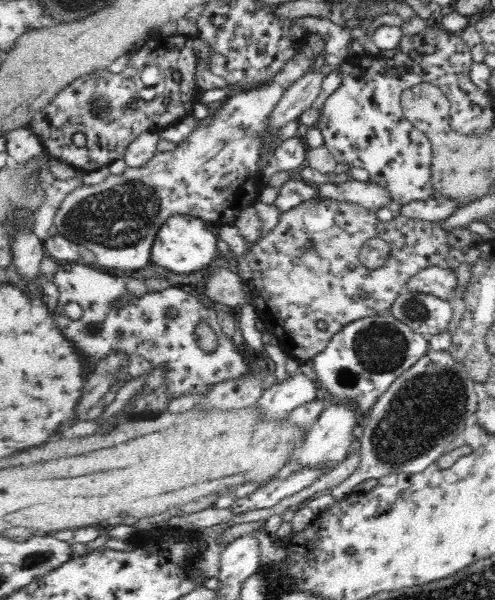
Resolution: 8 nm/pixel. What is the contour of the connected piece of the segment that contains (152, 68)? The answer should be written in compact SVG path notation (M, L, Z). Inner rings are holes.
M161 34L152 38L147 37L143 47L134 55L130 55L121 73L115 74L108 69L101 69L78 77L64 87L43 110L34 113L28 128L37 134L50 157L73 164L83 172L107 166L111 161L123 158L128 145L139 135L147 131L158 133L161 129L191 114L191 107L196 103L195 97L201 91L195 83L197 52L208 61L209 48L198 38L187 38L178 34L170 37ZM175 73L179 73L178 79L173 76ZM78 133L85 137L83 146L73 142L73 137Z

